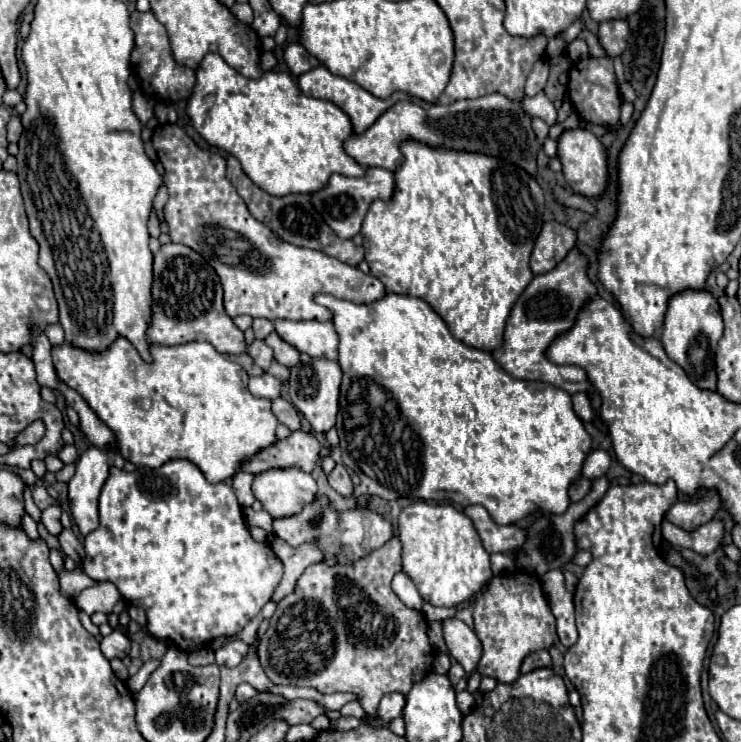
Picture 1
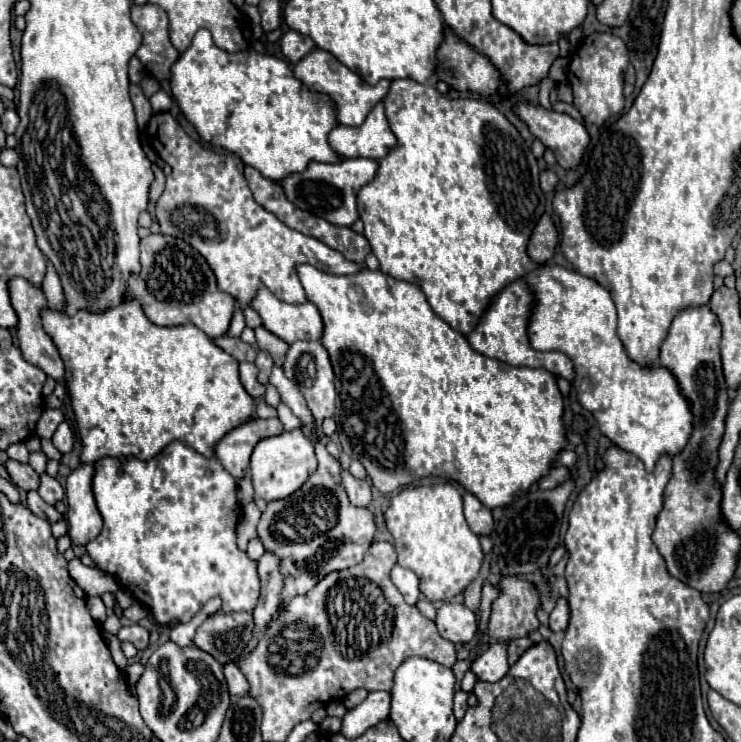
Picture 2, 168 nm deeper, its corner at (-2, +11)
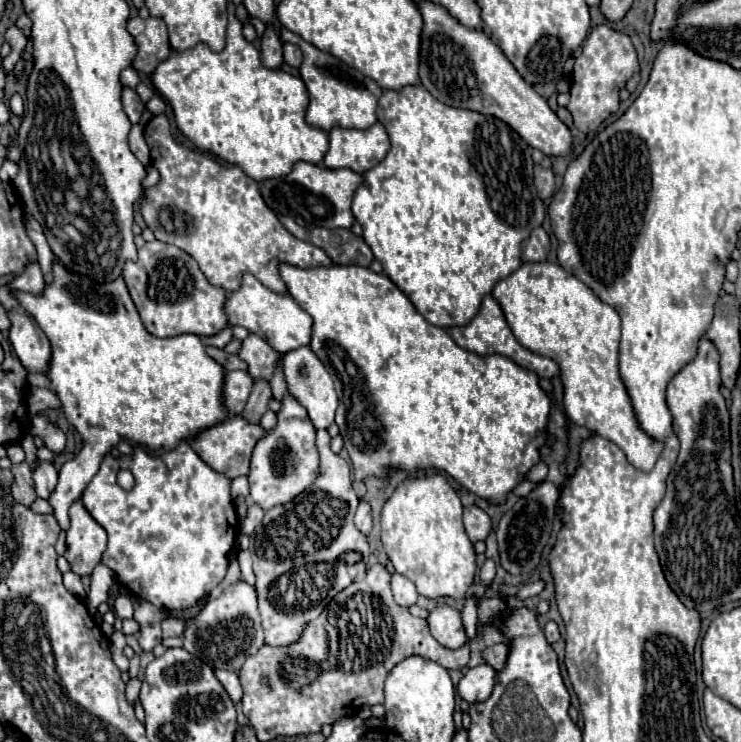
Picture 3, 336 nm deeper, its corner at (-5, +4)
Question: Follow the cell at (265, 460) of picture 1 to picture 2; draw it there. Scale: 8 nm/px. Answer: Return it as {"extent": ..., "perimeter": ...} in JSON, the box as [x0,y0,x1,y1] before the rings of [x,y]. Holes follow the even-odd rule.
{"extent":[214,416,284,478],"perimeter":[[[254,416],[248,422],[232,428],[222,440],[218,440],[214,454],[234,478],[242,478],[248,472],[250,452],[254,450],[254,444],[258,444],[258,440],[262,438],[276,436],[282,430],[284,428],[278,418],[264,420]]]}

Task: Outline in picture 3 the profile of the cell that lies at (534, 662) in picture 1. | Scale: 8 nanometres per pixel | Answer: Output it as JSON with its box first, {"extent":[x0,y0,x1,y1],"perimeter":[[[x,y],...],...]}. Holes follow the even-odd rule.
{"extent":[485,643,509,671],"perimeter":[[[507,643],[493,645],[493,647],[489,647],[489,649],[485,651],[485,661],[487,661],[493,669],[497,669],[497,671],[505,669],[507,657],[509,657],[509,645],[507,645]]]}

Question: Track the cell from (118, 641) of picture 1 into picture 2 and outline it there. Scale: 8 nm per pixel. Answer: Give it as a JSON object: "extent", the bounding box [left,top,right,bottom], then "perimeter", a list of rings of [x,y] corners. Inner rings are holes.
{"extent":[118,624,150,650],"perimeter":[[[134,624],[134,626],[122,628],[122,630],[118,632],[118,638],[120,638],[120,640],[128,640],[128,642],[132,642],[138,650],[144,650],[144,648],[148,646],[148,638],[150,638],[150,634],[148,634],[146,628]]]}

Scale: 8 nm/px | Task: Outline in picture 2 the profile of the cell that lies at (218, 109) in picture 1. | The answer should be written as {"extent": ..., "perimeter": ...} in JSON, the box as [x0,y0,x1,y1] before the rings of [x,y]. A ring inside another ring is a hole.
{"extent":[170,30,340,182],"perimeter":[[[200,30],[200,32],[194,36],[190,48],[186,48],[186,50],[178,56],[178,60],[172,64],[172,68],[170,68],[170,88],[172,88],[172,96],[176,98],[176,102],[178,102],[180,110],[182,110],[182,114],[184,114],[186,120],[196,128],[196,132],[200,134],[200,138],[202,138],[204,142],[208,142],[208,144],[212,144],[212,146],[226,148],[228,152],[238,154],[238,156],[242,158],[244,164],[248,164],[248,166],[260,170],[262,176],[266,176],[268,180],[278,182],[278,180],[286,178],[288,174],[304,172],[306,166],[308,166],[310,162],[314,162],[314,160],[316,160],[316,162],[338,162],[338,160],[340,160],[340,158],[334,154],[334,150],[328,146],[328,132],[336,126],[336,114],[334,114],[332,102],[330,102],[326,96],[314,94],[314,92],[310,92],[304,84],[300,84],[300,80],[292,74],[290,64],[288,64],[286,60],[282,60],[282,58],[274,58],[274,56],[270,56],[270,54],[260,54],[260,52],[256,52],[254,48],[248,48],[248,50],[242,50],[242,52],[228,54],[226,50],[220,50],[220,48],[212,42],[210,32]]]}

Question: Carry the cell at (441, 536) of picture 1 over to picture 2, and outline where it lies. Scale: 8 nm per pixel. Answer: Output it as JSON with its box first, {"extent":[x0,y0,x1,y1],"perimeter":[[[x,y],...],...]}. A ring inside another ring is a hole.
{"extent":[384,484,482,602],"perimeter":[[[432,484],[432,486],[416,486],[416,488],[402,488],[396,496],[392,496],[388,510],[384,514],[386,528],[394,536],[394,548],[398,554],[398,564],[410,568],[420,578],[420,592],[432,602],[446,602],[464,592],[464,588],[478,576],[482,566],[482,548],[478,536],[470,532],[466,518],[462,514],[462,496],[458,490],[448,484]]]}

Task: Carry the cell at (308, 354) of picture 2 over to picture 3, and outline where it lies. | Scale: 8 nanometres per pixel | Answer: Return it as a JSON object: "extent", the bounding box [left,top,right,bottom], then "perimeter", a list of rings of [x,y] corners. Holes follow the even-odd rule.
{"extent":[283,347,337,429],"perimeter":[[[299,347],[283,355],[283,375],[287,381],[289,395],[295,397],[309,413],[309,419],[313,421],[315,429],[327,429],[335,421],[335,411],[337,411],[337,393],[333,387],[333,379],[323,367],[321,359],[313,353],[311,347]]]}

